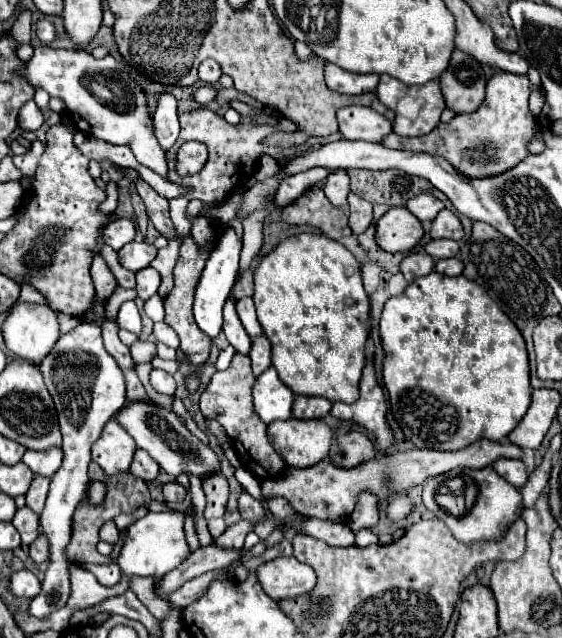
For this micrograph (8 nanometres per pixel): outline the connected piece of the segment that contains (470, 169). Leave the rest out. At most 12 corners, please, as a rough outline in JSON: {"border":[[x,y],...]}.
{"border":[[498,72],[478,110],[384,146],[494,176],[528,156],[530,80]]}

